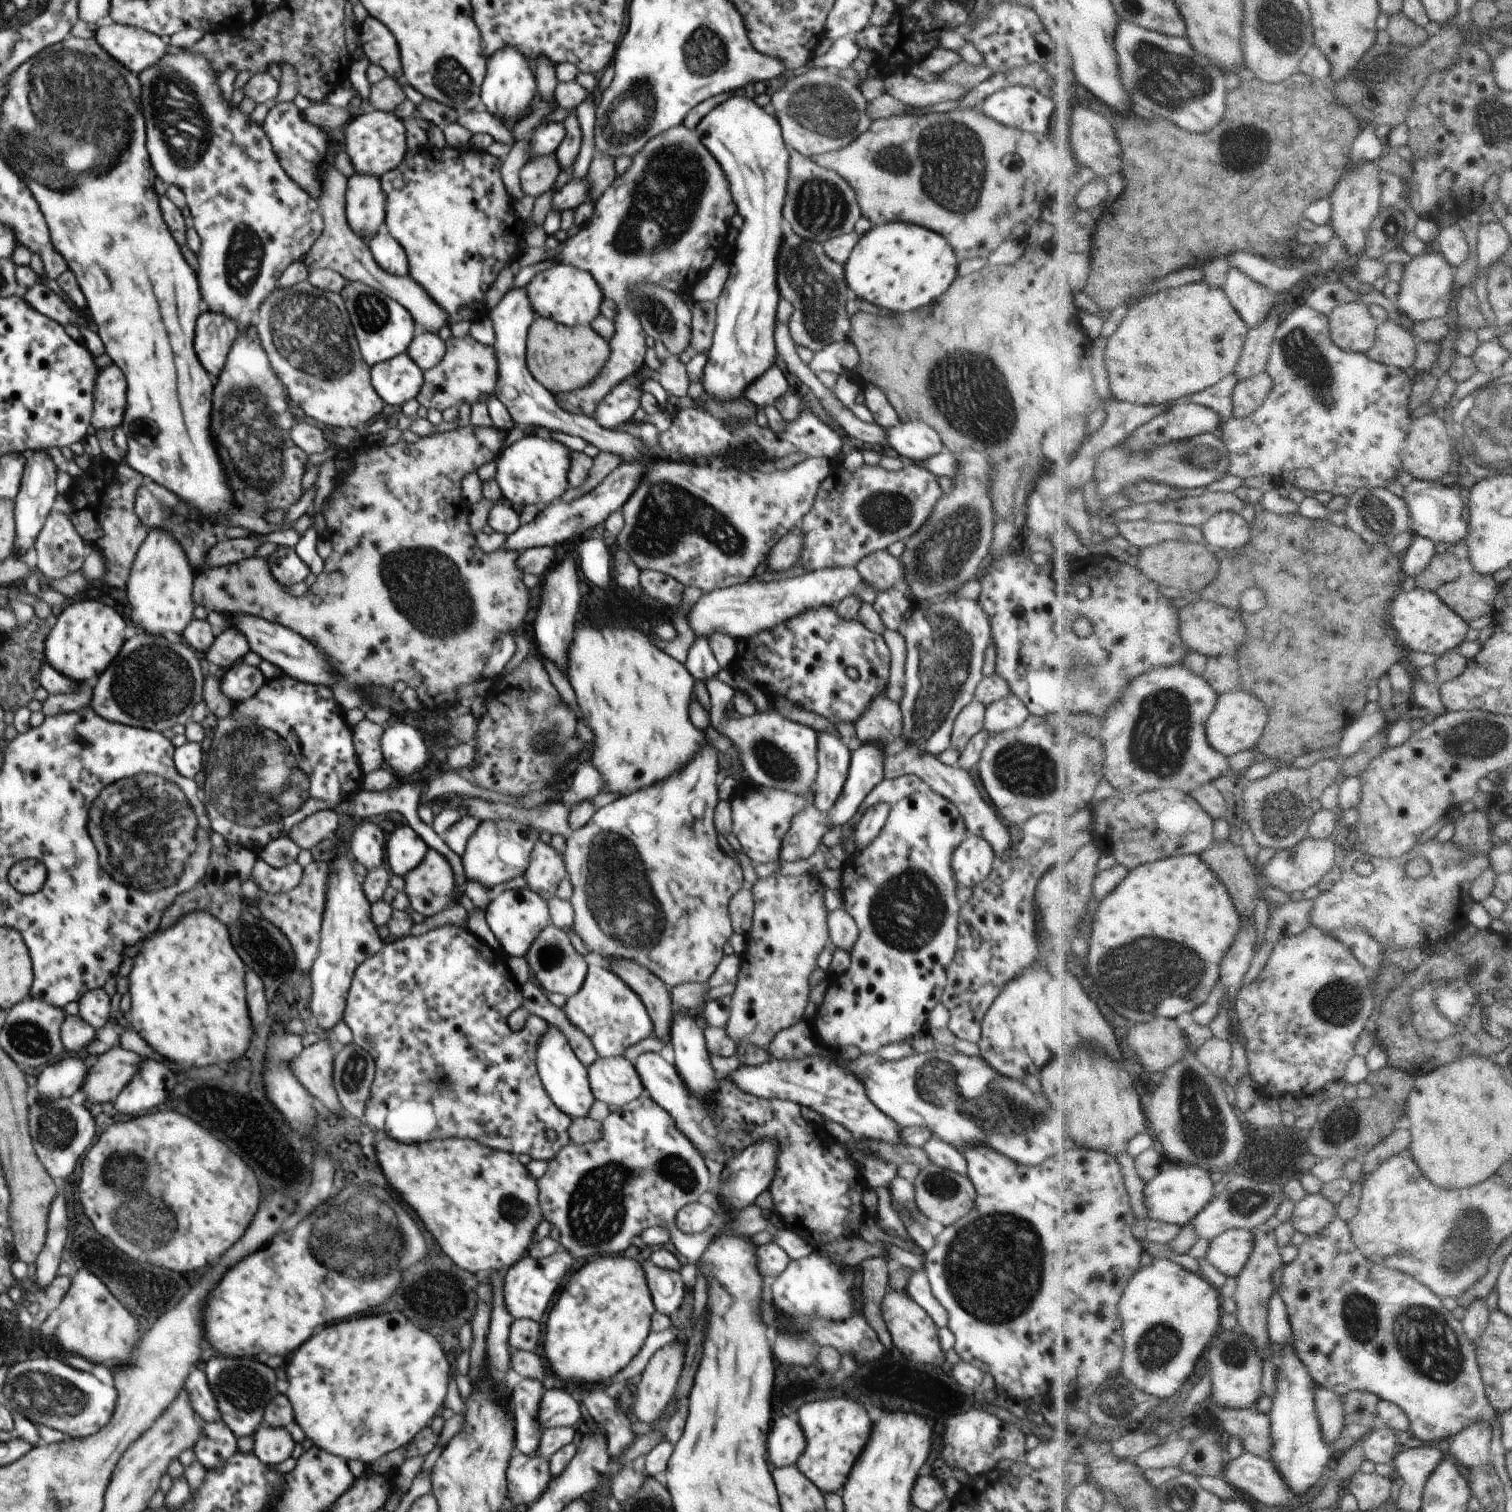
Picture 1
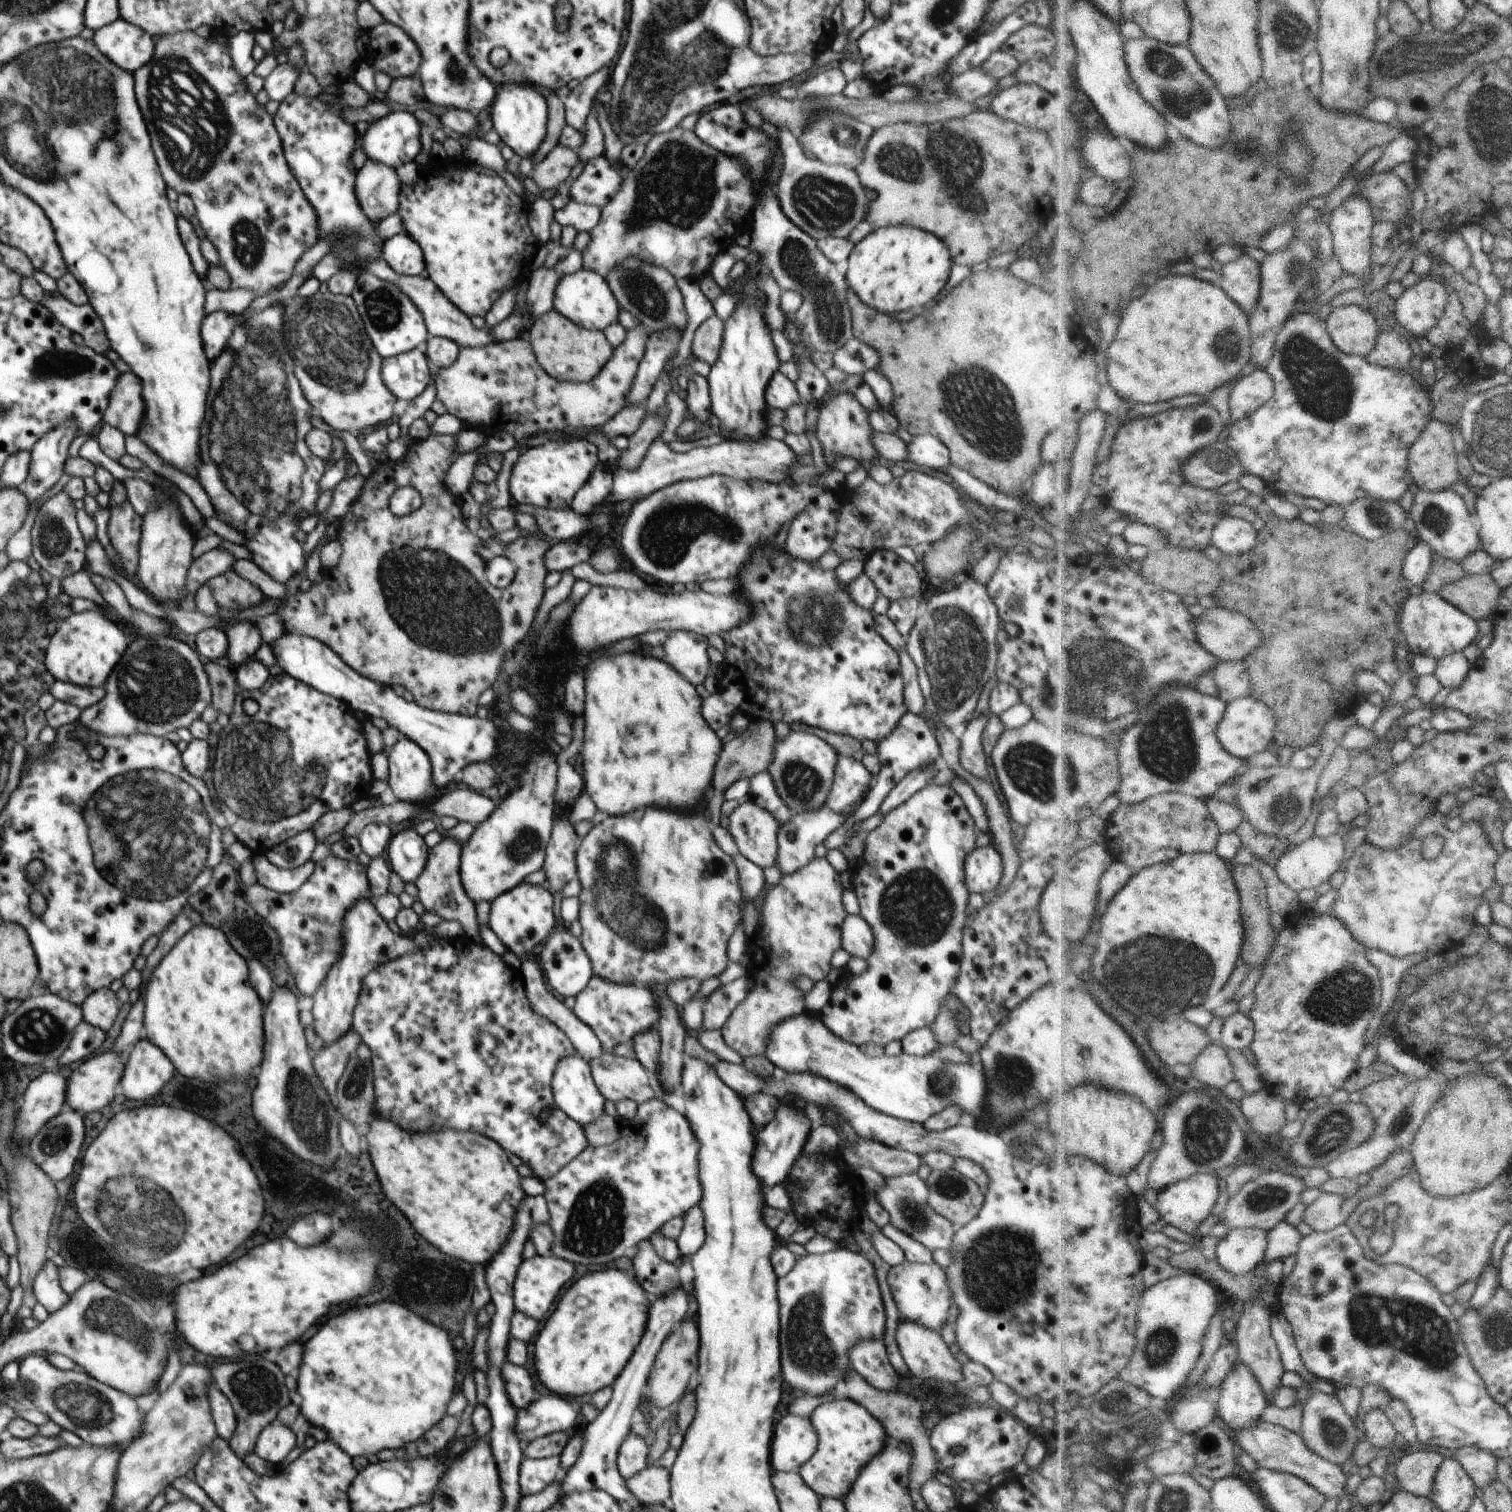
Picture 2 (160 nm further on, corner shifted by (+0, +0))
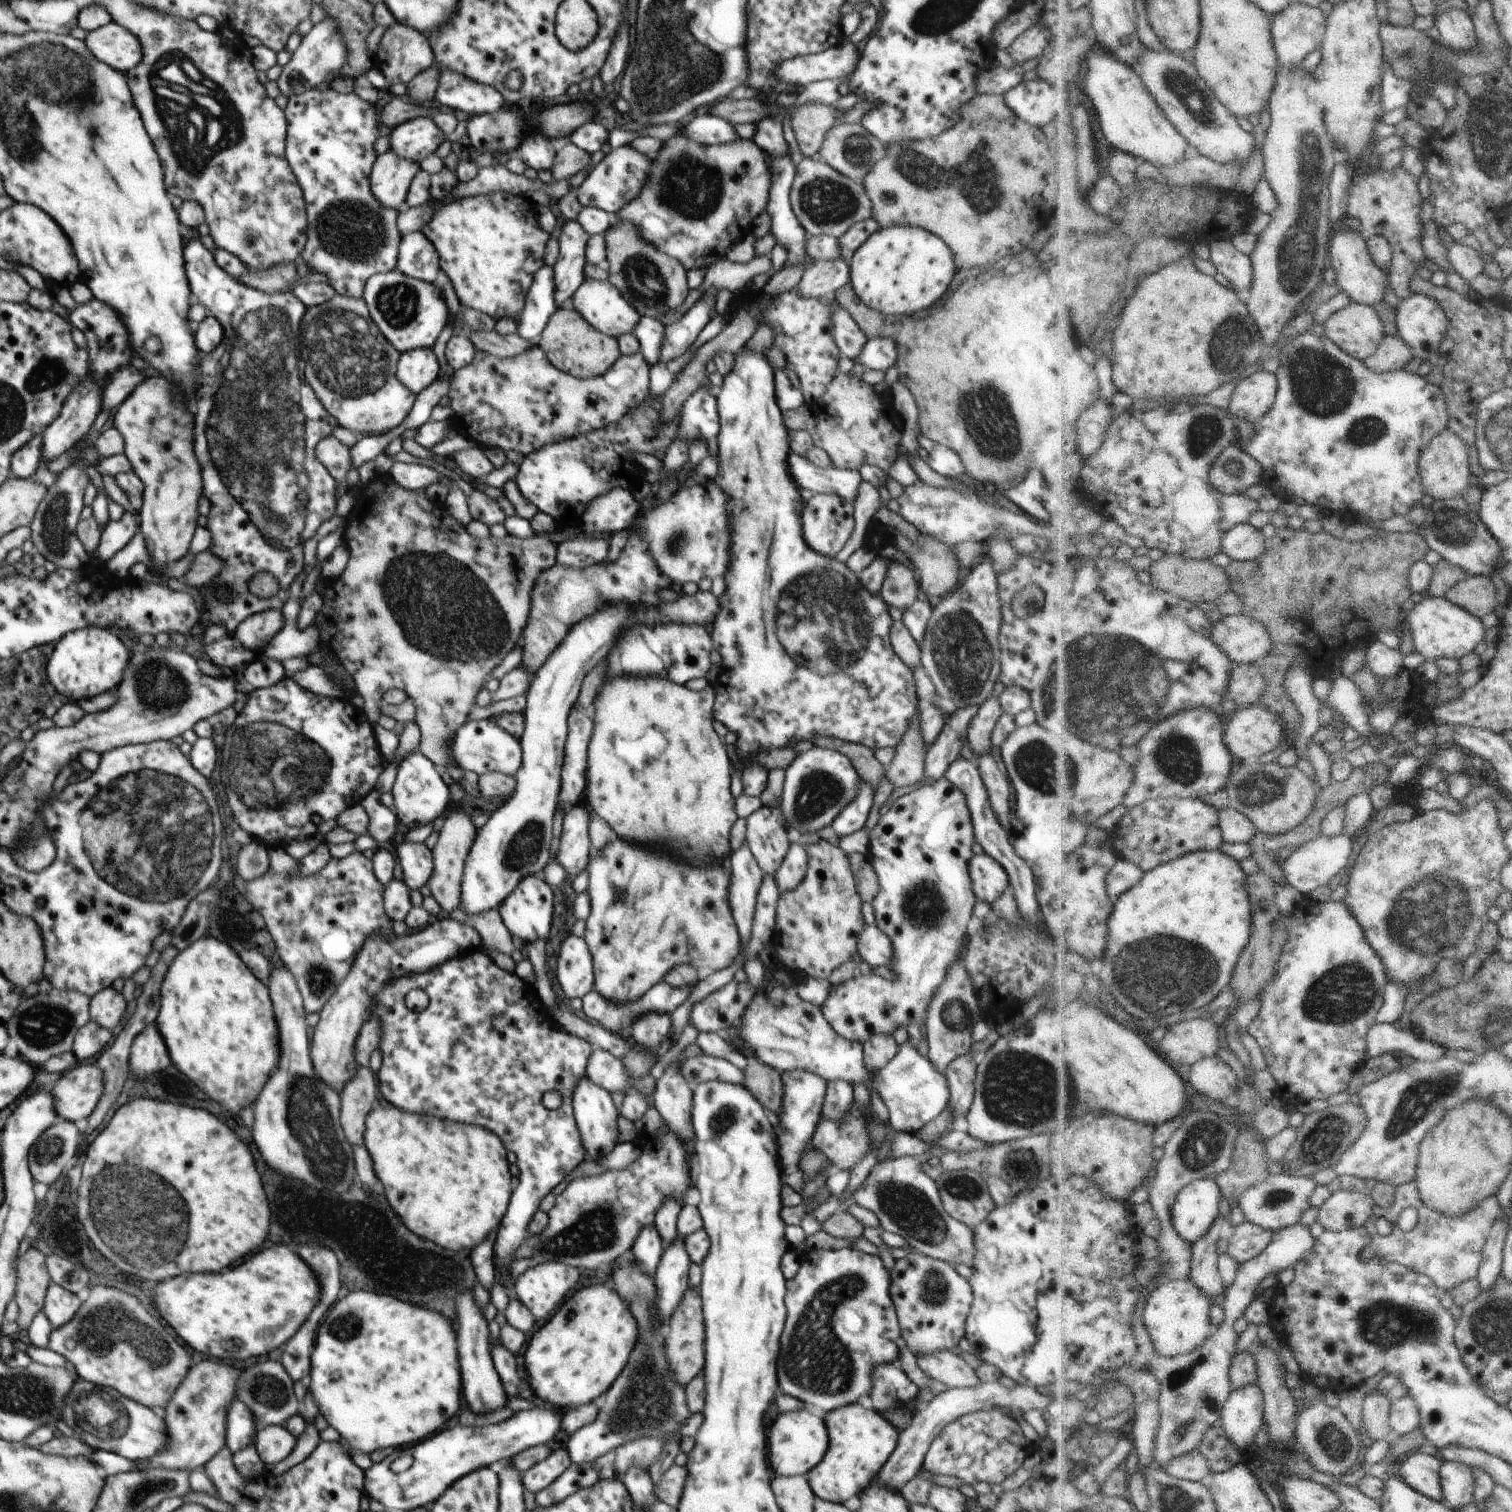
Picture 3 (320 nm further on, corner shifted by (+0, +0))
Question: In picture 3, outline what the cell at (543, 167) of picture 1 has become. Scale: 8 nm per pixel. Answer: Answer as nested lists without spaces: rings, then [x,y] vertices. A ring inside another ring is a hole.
[[[572,141],[564,142],[557,147],[556,152],[550,170],[556,181],[570,179],[574,174],[586,169],[591,162],[589,152],[578,148]]]

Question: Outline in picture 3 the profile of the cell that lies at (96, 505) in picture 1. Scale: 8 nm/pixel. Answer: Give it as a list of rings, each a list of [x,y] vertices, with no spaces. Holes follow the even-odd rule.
[[[125,512],[118,521],[110,521],[101,533],[101,541],[97,546],[97,560],[105,565],[132,540],[139,528],[136,518],[130,512]]]

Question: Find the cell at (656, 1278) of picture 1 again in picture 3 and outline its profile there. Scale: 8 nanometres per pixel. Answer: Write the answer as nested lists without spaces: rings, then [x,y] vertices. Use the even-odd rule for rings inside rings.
[[[652,1224],[649,1227],[644,1227],[635,1238],[631,1248],[635,1258],[634,1263],[647,1275],[653,1276],[664,1249],[665,1242],[662,1240],[655,1225]]]

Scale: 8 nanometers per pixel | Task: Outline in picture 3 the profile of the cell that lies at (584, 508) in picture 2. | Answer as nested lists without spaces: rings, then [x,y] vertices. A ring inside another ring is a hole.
[[[618,486],[609,493],[600,494],[589,503],[582,518],[584,535],[612,535],[620,530],[630,530],[642,509],[630,487]]]

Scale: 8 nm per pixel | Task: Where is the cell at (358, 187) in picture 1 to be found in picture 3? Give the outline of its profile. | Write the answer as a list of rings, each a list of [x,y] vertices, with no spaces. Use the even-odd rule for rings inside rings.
[[[392,149],[379,154],[369,178],[374,196],[386,208],[408,210],[407,194],[420,170],[420,163],[399,157]]]

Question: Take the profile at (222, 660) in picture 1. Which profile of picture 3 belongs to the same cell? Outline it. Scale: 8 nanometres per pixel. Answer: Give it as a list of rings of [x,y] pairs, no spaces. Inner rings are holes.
[[[281,610],[260,611],[239,624],[234,638],[238,639],[247,649],[262,651],[283,627],[284,622]]]

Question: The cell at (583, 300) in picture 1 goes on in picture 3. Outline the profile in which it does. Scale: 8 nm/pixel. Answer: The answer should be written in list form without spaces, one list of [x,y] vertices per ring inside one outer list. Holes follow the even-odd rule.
[[[586,278],[572,298],[574,309],[594,328],[617,339],[633,333],[642,318],[609,280]]]

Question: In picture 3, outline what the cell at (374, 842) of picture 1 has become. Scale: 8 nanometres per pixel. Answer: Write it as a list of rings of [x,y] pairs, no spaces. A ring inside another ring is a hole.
[[[374,789],[359,802],[369,816],[368,834],[377,840],[379,848],[391,846],[392,836],[398,824],[398,817],[380,801],[380,795],[378,790]]]

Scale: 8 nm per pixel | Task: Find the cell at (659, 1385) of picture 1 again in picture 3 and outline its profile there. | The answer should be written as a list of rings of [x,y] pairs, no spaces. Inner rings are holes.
[[[689,1285],[682,1300],[669,1318],[669,1333],[665,1338],[665,1353],[673,1377],[686,1386],[705,1366],[705,1322],[699,1287]]]

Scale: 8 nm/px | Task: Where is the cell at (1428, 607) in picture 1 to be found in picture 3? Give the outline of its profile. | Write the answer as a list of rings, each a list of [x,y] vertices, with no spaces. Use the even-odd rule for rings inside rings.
[[[1425,596],[1411,614],[1406,616],[1406,619],[1412,629],[1415,650],[1422,652],[1428,658],[1436,658],[1436,660],[1441,658],[1463,659],[1471,655],[1480,646],[1480,642],[1484,642],[1488,634],[1482,618],[1454,604],[1447,596]]]

